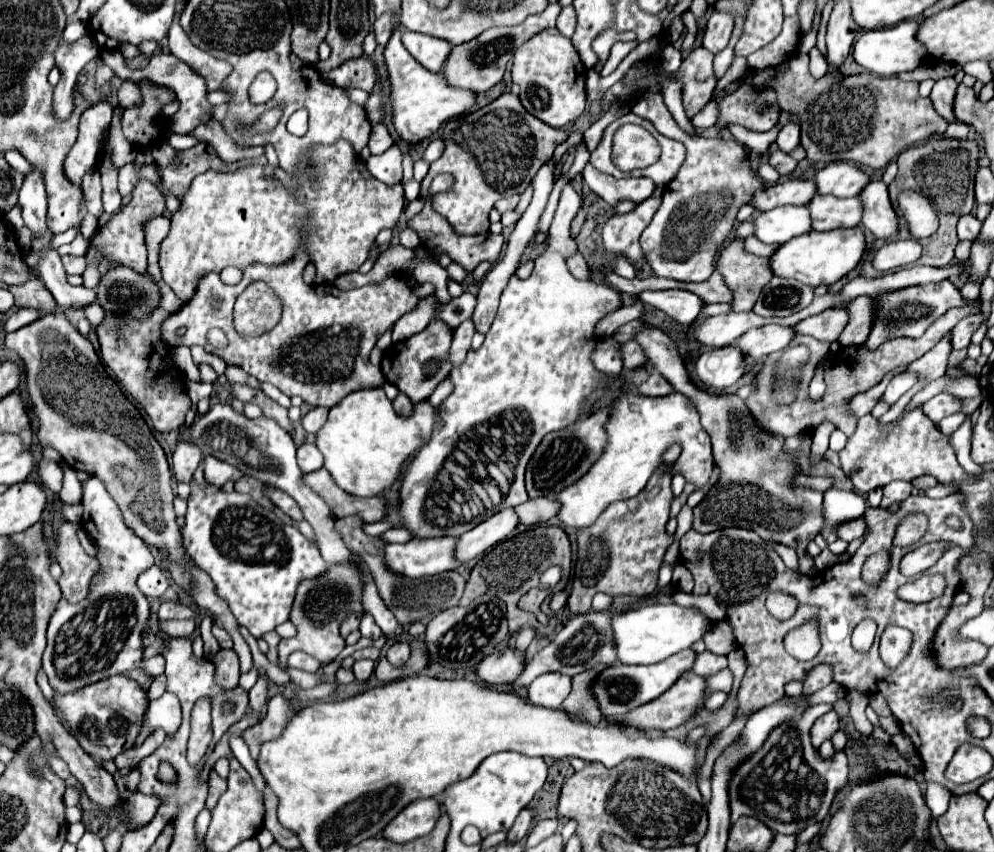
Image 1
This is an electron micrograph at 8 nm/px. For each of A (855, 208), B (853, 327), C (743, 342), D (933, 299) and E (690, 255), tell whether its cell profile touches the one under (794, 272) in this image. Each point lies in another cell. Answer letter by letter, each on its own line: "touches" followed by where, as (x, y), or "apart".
A: touches (834, 228)
B: apart
C: apart
D: apart
E: apart

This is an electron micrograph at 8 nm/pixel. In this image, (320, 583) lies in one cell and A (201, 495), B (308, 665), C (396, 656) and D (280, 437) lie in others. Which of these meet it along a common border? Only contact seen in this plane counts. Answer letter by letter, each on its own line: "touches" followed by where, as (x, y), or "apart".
A: touches (299, 583)
B: touches (304, 653)
C: apart
D: touches (346, 562)

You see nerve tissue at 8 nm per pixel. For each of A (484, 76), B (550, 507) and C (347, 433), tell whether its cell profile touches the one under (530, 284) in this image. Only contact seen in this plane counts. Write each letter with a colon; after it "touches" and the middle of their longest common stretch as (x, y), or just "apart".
A: apart
B: touches (521, 503)
C: touches (423, 445)

